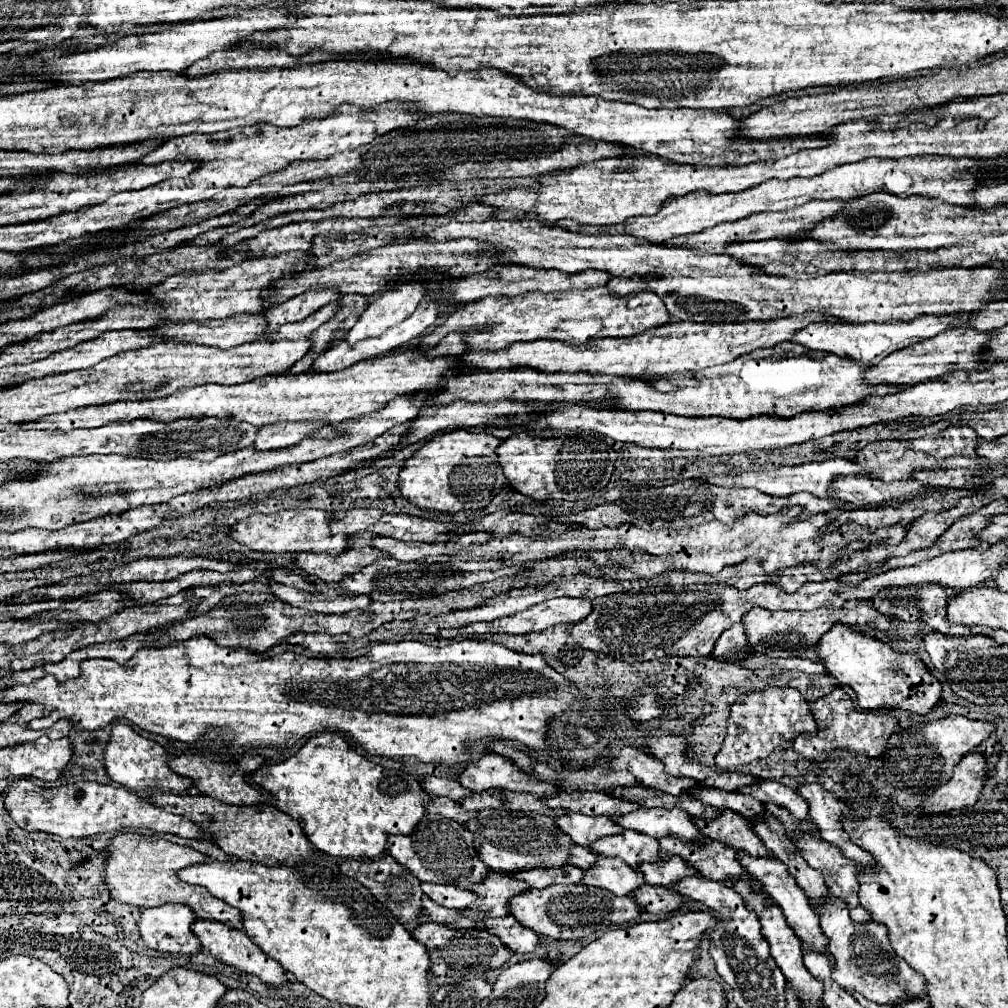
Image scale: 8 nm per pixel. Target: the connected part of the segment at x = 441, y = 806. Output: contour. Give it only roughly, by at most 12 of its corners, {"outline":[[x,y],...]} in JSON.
{"outline":[[435,797],[427,813],[465,825],[473,813],[447,797]]}

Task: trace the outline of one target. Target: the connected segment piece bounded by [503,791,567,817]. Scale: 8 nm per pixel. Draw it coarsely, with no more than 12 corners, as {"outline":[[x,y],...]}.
{"outline":[[503,793],[507,807],[549,817],[567,811],[547,807],[531,793]]}

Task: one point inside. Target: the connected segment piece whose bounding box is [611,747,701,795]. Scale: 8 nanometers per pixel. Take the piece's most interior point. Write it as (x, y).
(648, 771)

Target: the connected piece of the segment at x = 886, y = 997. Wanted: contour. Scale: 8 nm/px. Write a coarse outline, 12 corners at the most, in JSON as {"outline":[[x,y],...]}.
{"outline":[[829,895],[821,929],[845,991],[897,1005],[925,979],[893,951],[887,927],[855,923]]}

